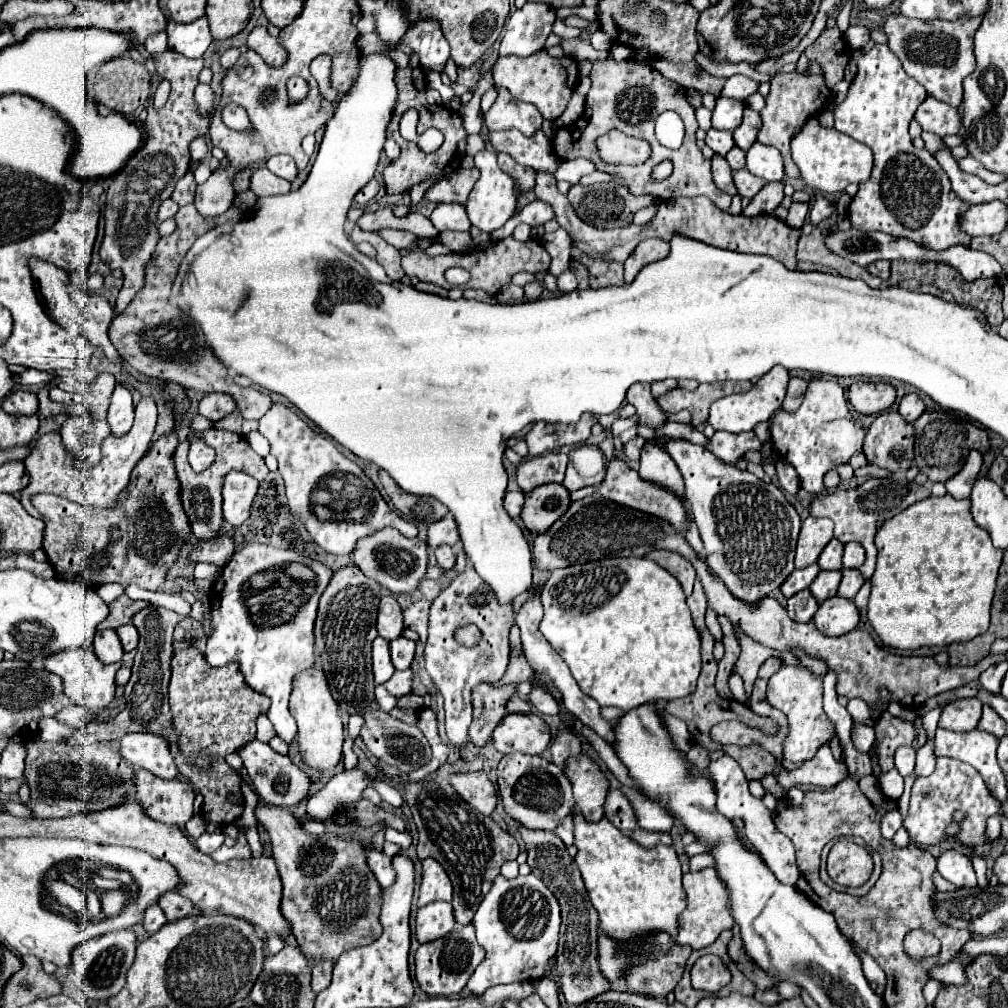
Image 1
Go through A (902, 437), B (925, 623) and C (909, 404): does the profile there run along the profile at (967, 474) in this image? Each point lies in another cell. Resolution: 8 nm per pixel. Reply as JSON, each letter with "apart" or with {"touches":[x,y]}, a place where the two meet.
{"A":"apart","B":{"touches":[956,498]},"C":"apart"}

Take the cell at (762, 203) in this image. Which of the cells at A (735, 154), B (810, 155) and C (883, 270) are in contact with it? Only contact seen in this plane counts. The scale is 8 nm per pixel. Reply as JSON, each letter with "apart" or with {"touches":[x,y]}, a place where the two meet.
{"A":"apart","B":"apart","C":"apart"}

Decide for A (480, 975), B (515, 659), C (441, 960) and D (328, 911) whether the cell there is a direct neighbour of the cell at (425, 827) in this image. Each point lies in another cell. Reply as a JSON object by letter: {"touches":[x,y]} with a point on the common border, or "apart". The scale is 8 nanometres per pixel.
{"A":{"touches":[483,897]},"B":"apart","C":{"touches":[463,925]},"D":"apart"}

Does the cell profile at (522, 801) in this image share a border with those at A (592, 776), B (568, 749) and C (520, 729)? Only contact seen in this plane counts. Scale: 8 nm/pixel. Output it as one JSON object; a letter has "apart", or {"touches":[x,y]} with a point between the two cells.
{"A":{"touches":[571,787]},"B":{"touches":[555,764]},"C":{"touches":[522,752]}}

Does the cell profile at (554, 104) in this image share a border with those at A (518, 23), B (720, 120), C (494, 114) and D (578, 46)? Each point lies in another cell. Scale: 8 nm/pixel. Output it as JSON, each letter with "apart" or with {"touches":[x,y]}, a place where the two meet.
{"A":{"touches":[521,56]},"B":"apart","C":{"touches":[522,101]},"D":{"touches":[572,58]}}

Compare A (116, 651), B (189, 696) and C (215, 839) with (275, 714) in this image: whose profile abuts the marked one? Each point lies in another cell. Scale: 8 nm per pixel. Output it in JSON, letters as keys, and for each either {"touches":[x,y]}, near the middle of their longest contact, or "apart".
{"A":"apart","B":{"touches":[242,677]},"C":"apart"}

